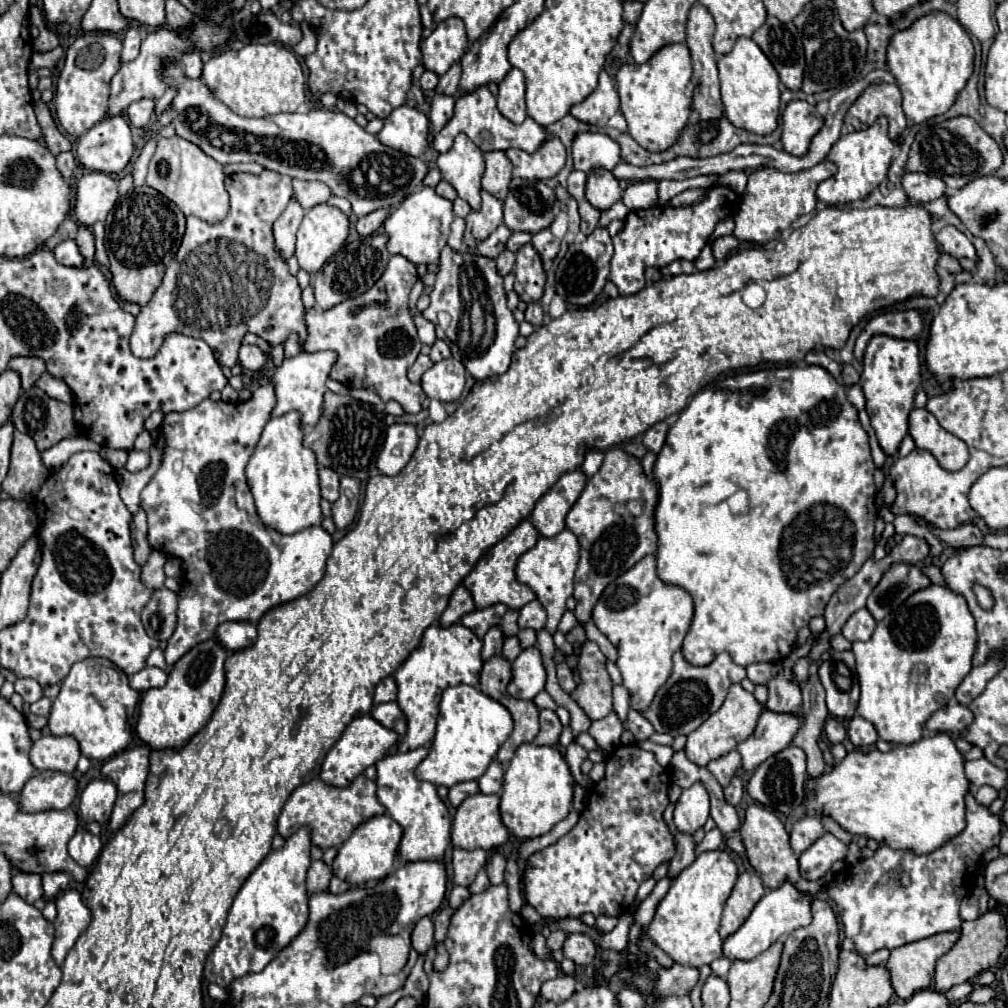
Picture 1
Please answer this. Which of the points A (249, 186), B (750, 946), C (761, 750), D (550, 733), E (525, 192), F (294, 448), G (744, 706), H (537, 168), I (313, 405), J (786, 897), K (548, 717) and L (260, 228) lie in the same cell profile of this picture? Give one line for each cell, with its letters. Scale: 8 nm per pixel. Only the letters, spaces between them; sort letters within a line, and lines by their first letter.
A L
B J
C
D K
E
F
G
H
I

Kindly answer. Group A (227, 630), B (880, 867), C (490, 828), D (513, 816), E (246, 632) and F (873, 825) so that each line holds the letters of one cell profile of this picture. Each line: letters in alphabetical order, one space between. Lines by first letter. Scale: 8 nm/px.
A E
B
C
D
F

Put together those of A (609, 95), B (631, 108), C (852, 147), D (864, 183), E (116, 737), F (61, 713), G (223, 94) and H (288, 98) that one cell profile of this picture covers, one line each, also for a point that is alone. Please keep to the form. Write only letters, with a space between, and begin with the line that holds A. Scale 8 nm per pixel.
A
B
C D
E F
G H

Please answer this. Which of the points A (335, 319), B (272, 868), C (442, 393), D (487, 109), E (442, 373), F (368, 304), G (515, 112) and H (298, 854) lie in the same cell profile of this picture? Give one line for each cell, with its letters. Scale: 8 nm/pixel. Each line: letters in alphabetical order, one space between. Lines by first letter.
A F
B H
C E
D
G

